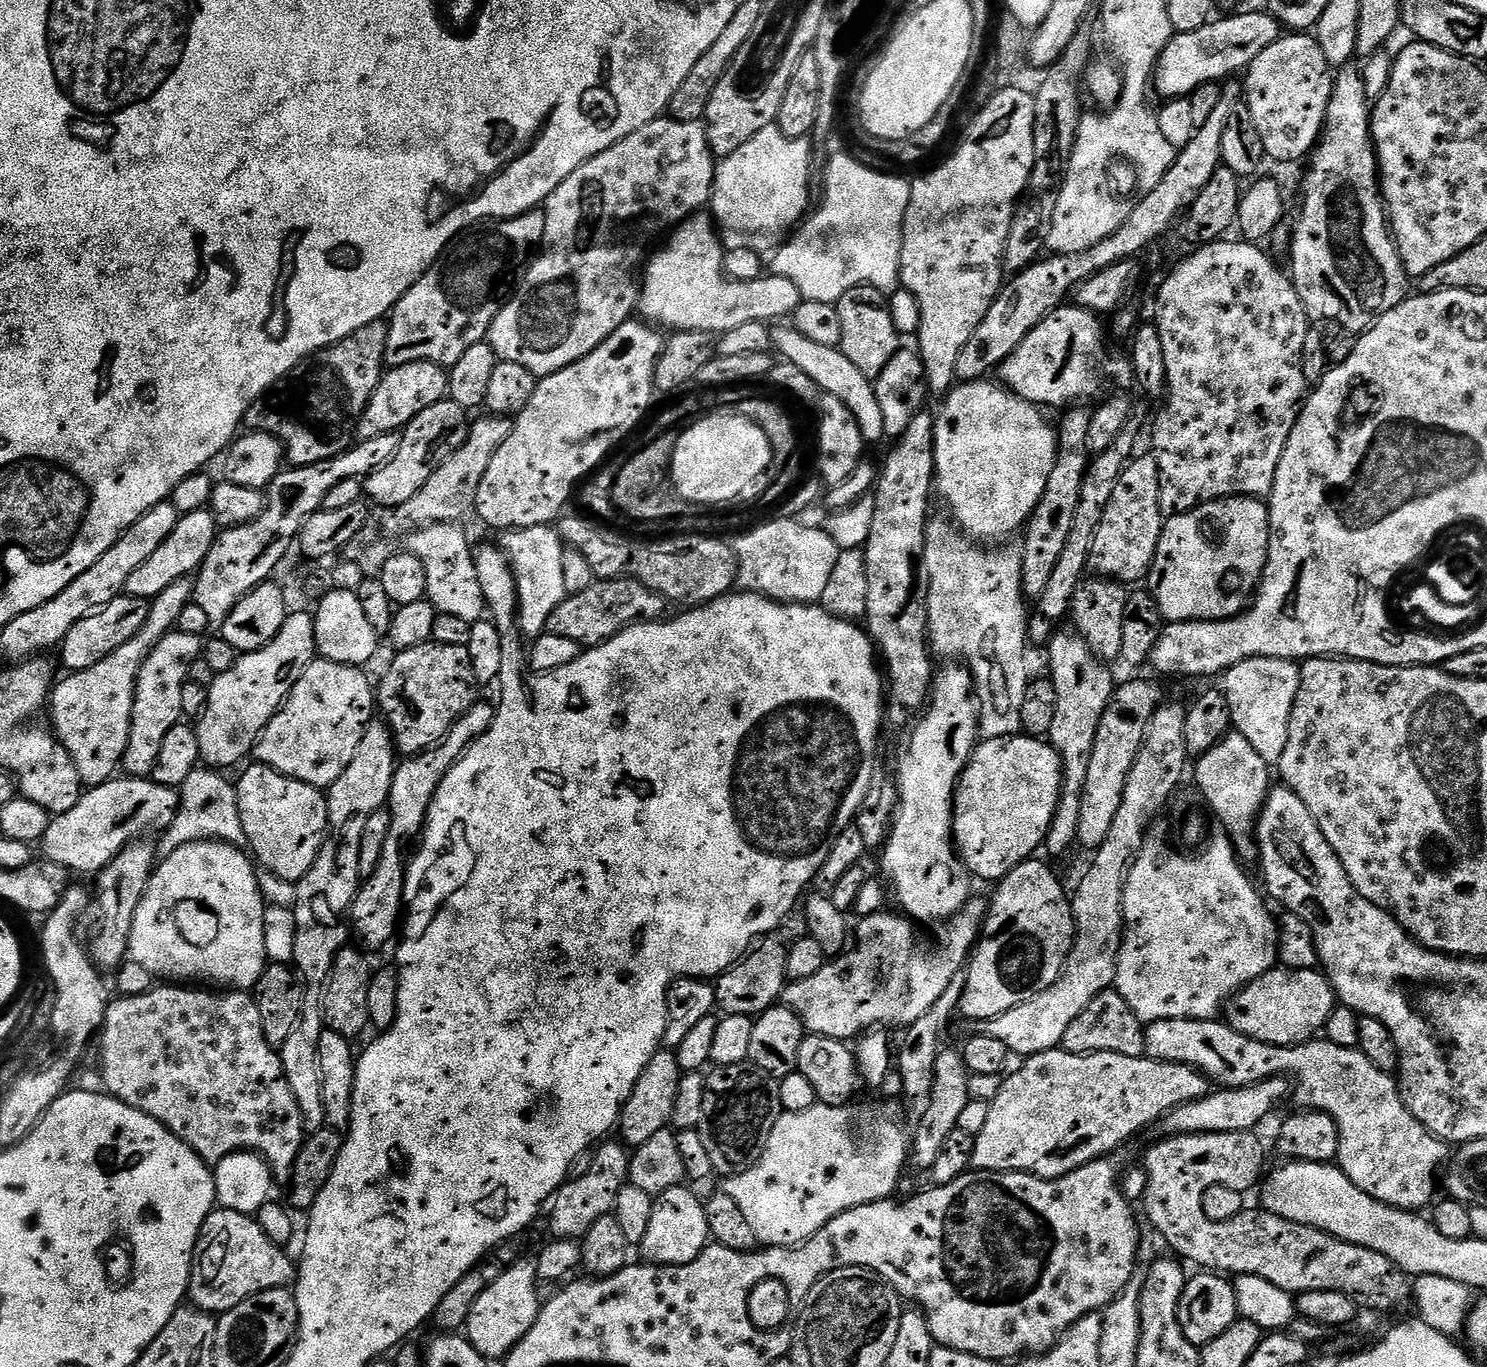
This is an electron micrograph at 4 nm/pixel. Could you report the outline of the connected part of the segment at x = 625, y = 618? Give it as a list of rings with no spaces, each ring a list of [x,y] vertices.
[[[627,576],[617,580],[593,579],[590,586],[582,594],[567,595],[550,614],[547,632],[558,634],[561,638],[570,638],[578,642],[585,649],[595,648],[614,638],[623,628],[640,622],[655,622],[665,619],[669,615],[669,601],[650,590],[642,582],[630,580]]]

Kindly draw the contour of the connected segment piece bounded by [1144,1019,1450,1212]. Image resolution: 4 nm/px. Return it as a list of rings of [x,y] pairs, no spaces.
[[[1219,1019],[1159,1020],[1147,1025],[1144,1037],[1146,1053],[1151,1059],[1169,1060],[1171,1064],[1196,1068],[1209,1081],[1216,1083],[1217,1080],[1217,1085],[1226,1088],[1245,1088],[1260,1080],[1269,1080],[1272,1076],[1287,1078],[1294,1085],[1297,1109],[1324,1112],[1334,1118],[1340,1135],[1335,1163],[1346,1174],[1346,1178],[1358,1186],[1358,1190],[1370,1194],[1370,1198],[1378,1202],[1401,1208],[1403,1212],[1424,1210],[1420,1208],[1427,1209],[1433,1203],[1432,1195],[1436,1188],[1438,1192],[1438,1173],[1450,1159],[1449,1145],[1424,1129],[1422,1122],[1418,1122],[1418,1118],[1414,1118],[1414,1114],[1404,1105],[1397,1081],[1389,1073],[1378,1070],[1378,1066],[1374,1066],[1374,1062],[1370,1062],[1370,1058],[1366,1058],[1359,1048],[1334,1046],[1334,1042],[1327,1038],[1308,1040],[1292,1048],[1270,1046],[1266,1042],[1238,1034]]]

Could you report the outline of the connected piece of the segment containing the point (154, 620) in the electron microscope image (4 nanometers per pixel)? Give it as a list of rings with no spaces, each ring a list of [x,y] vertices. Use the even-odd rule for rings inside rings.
[[[191,579],[174,582],[174,586],[162,590],[162,594],[151,601],[142,630],[138,630],[130,642],[118,646],[114,654],[106,654],[102,662],[94,662],[90,670],[65,675],[65,680],[53,687],[50,693],[51,727],[56,739],[70,754],[85,789],[102,786],[113,779],[123,765],[132,729],[138,670],[142,670],[142,662],[155,653],[160,639],[176,628],[178,614],[182,614],[193,596],[194,584]]]

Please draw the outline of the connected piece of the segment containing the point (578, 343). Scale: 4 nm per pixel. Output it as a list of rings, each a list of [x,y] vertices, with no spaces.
[[[661,118],[650,122],[646,126],[642,126],[642,130],[634,130],[634,134],[622,138],[622,142],[602,150],[602,154],[582,162],[582,166],[578,166],[578,170],[574,170],[574,174],[570,174],[570,178],[566,178],[560,183],[558,190],[554,190],[548,195],[546,211],[544,212],[546,234],[544,235],[542,251],[529,264],[519,288],[512,293],[511,300],[501,307],[500,312],[496,315],[496,321],[492,323],[492,328],[488,331],[487,343],[491,344],[497,357],[500,360],[518,362],[518,366],[526,366],[526,370],[530,370],[538,378],[548,376],[552,372],[557,372],[574,362],[578,362],[586,354],[593,352],[598,345],[606,342],[606,338],[610,338],[610,334],[614,334],[614,330],[618,330],[618,326],[622,326],[627,320],[633,319],[640,303],[640,293],[642,291],[642,284],[638,277],[641,275],[642,265],[649,255],[648,247],[660,235],[663,237],[665,234],[671,233],[679,228],[688,217],[697,215],[701,210],[709,207],[712,187],[716,181],[717,163],[717,157],[713,156],[712,147],[708,141],[707,127],[698,120],[682,122],[675,118]]]

